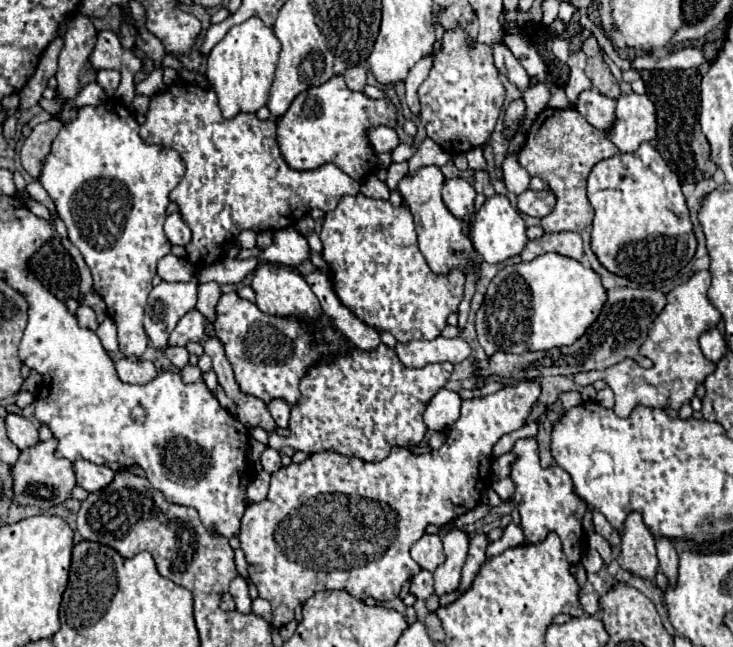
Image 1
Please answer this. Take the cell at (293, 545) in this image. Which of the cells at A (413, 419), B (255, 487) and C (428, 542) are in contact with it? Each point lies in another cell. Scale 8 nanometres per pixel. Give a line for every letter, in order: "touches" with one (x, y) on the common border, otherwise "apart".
A: touches (358, 457)
B: touches (267, 492)
C: touches (410, 553)

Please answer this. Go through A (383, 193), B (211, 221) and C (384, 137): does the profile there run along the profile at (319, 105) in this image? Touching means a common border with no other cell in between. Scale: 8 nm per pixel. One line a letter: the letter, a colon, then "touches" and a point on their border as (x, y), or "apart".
A: touches (367, 175)
B: touches (309, 169)
C: touches (369, 138)

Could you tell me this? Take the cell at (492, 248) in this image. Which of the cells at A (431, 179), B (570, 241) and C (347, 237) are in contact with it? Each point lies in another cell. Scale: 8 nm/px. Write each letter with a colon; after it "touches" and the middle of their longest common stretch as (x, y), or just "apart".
A: touches (472, 243)
B: touches (524, 247)
C: apart

